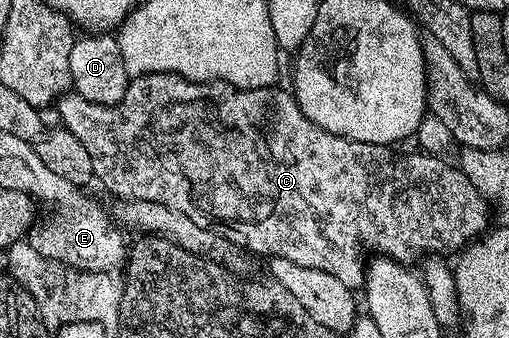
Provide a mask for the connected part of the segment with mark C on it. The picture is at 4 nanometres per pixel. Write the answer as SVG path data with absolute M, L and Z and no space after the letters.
M166 71L159 73L147 73L146 75L134 75L127 85L127 93L123 101L115 106L99 105L95 101L87 101L87 97L76 93L66 93L57 100L55 110L61 118L60 126L69 131L75 137L79 137L80 143L87 148L91 156L91 169L93 178L99 184L102 183L113 195L118 195L118 200L138 199L139 201L155 201L159 205L167 205L183 217L189 217L203 229L215 232L234 246L249 251L266 251L266 256L295 261L295 265L307 265L307 269L323 269L331 273L331 277L339 277L343 285L357 289L363 283L363 263L353 251L329 251L329 223L346 231L353 239L358 239L365 247L377 251L378 256L394 259L396 263L404 265L412 264L412 259L420 260L425 257L441 257L444 251L460 252L462 248L473 242L490 226L491 207L485 196L481 195L475 185L466 177L460 166L448 167L437 157L430 157L424 153L417 155L393 155L394 148L389 145L375 145L363 141L351 141L347 137L339 137L335 133L327 133L315 121L311 121L299 109L297 100L288 90L280 91L280 86L260 87L236 87L225 83L222 79L213 79L210 83L195 83L192 79L184 79L181 75L172 75Z

